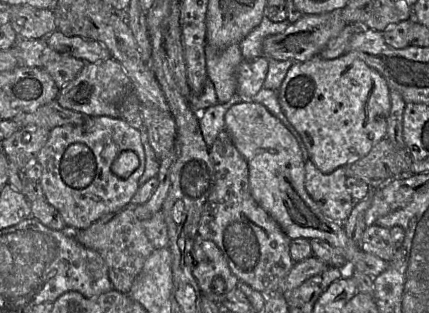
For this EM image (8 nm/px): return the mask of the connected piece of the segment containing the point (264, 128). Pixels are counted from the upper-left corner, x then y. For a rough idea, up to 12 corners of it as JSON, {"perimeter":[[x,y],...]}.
{"perimeter":[[242,101],[225,129],[256,203],[291,239],[319,239],[372,278],[389,262],[325,217],[285,125]]}

